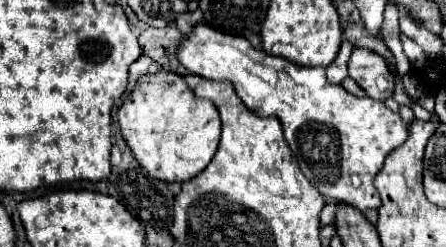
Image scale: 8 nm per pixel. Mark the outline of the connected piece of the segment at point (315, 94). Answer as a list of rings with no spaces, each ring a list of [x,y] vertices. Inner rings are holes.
[[[205,23],[197,25],[189,37],[183,37],[177,57],[187,67],[189,73],[201,75],[209,81],[231,83],[235,93],[243,101],[243,105],[247,109],[251,109],[255,115],[277,117],[283,125],[285,139],[291,147],[293,155],[297,157],[301,171],[321,191],[321,195],[325,195],[333,201],[353,205],[359,211],[377,209],[381,205],[377,189],[373,187],[373,179],[375,179],[377,171],[383,167],[385,157],[393,149],[403,145],[409,137],[407,125],[401,121],[401,117],[397,113],[387,109],[385,103],[373,101],[369,97],[355,97],[355,95],[347,93],[341,85],[329,83],[325,77],[325,69],[321,69],[321,67],[299,69],[297,65],[289,63],[283,57],[267,55],[265,51],[251,47],[251,43],[243,37],[221,33]]]

